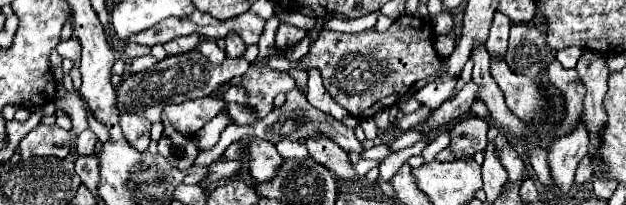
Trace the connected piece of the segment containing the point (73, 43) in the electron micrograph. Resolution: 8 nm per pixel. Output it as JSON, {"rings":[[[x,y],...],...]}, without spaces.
{"rings":[[[72,36],[70,40],[62,40],[62,42],[58,44],[58,54],[60,54],[62,58],[72,60],[72,62],[78,62],[80,50],[82,50],[82,46],[80,46],[80,42],[78,42],[76,36]]]}

